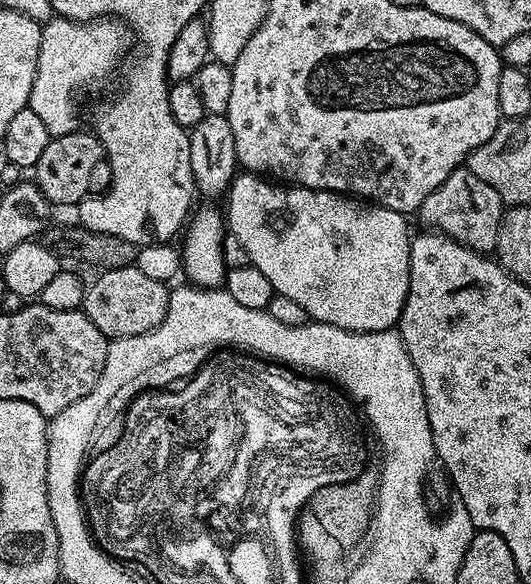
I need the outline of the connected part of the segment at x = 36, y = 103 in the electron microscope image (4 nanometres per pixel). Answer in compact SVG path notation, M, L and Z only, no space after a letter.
M54 17L41 28L41 44L39 45L39 65L35 69L35 85L31 85L29 107L47 125L47 133L66 135L78 130L77 98L81 91L101 83L113 70L116 72L122 66L123 60L131 51L131 32L120 19L106 17L95 19L87 23L77 23L72 17Z

